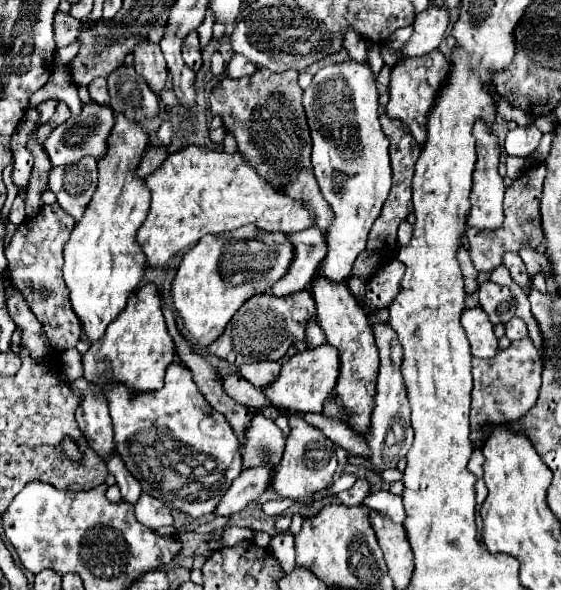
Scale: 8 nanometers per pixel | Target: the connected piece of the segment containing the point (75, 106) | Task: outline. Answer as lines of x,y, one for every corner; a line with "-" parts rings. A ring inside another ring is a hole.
57,65
53,69
53,75
49,77
47,85
43,85
43,89
39,89
37,93
31,95
31,101
29,101
29,107
37,107
41,101
49,99
49,97
55,97
55,99
61,99
69,105
71,113
81,113
81,101
77,97
77,89
75,85
71,83
71,73
69,73
69,65

